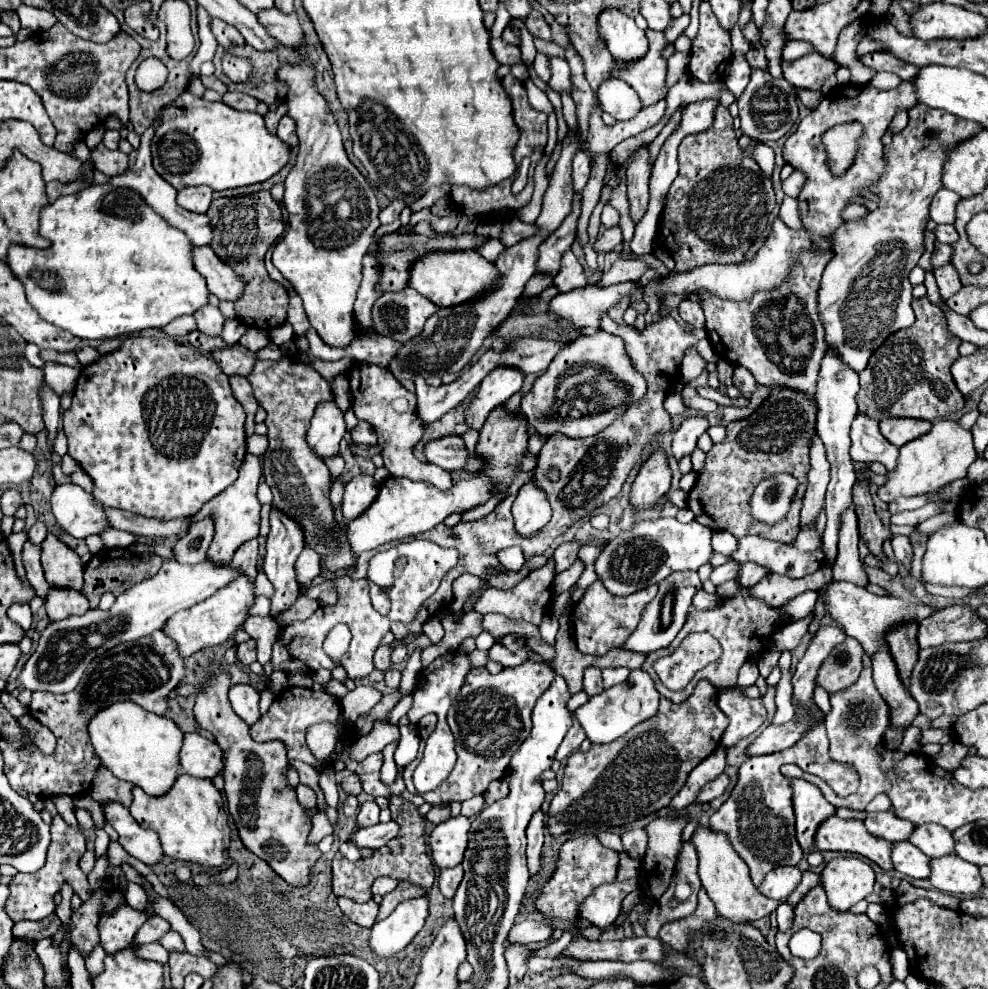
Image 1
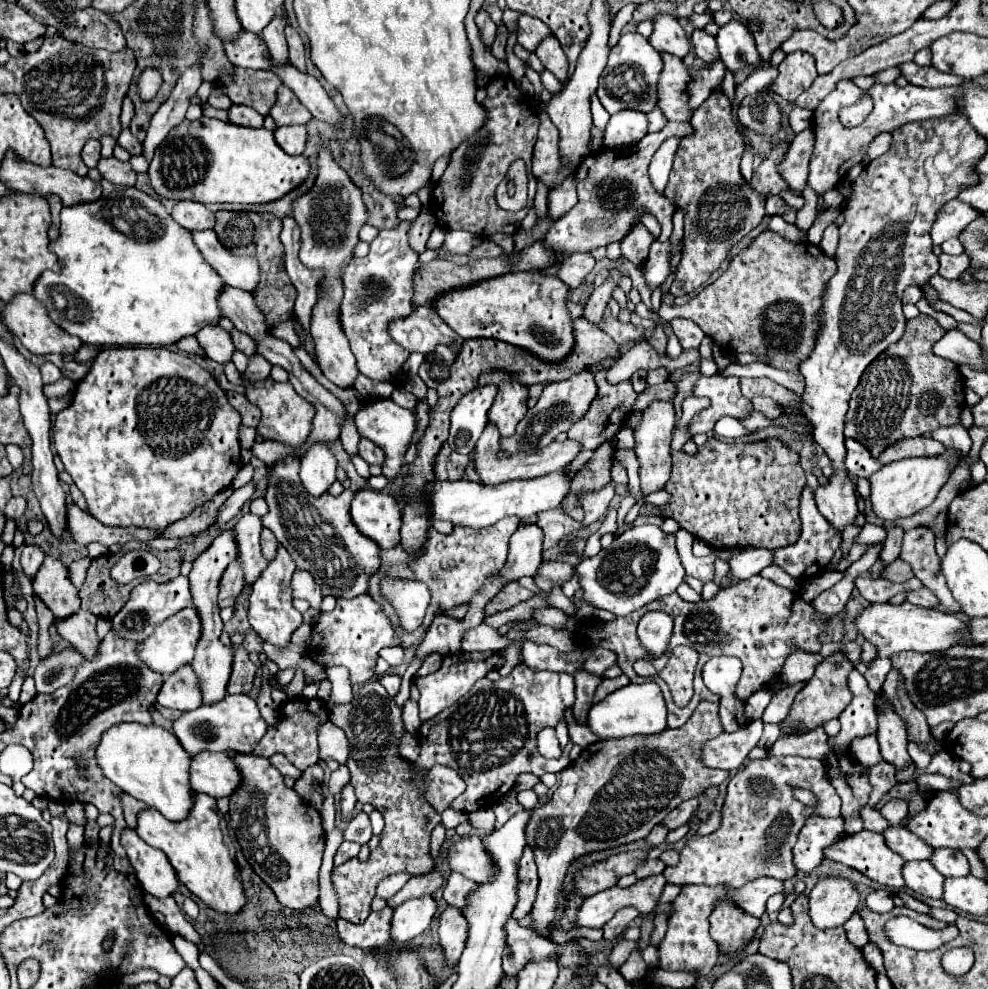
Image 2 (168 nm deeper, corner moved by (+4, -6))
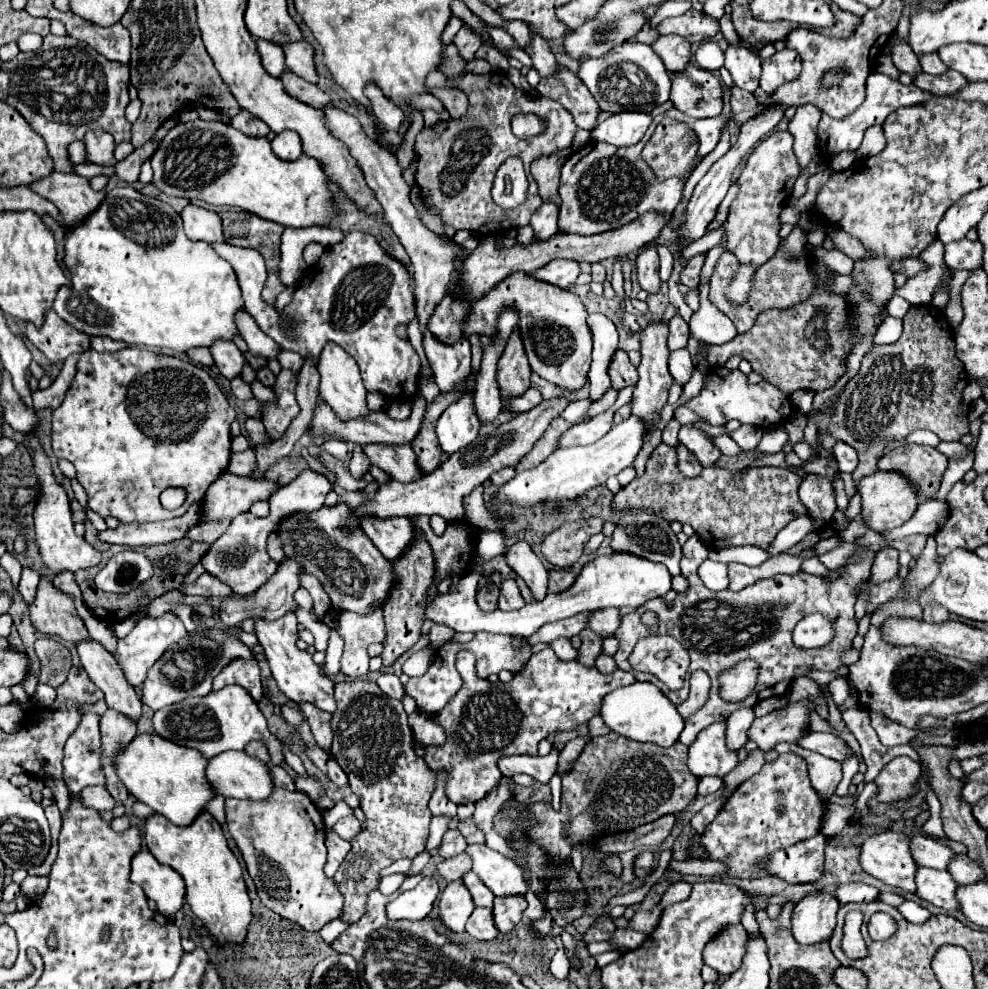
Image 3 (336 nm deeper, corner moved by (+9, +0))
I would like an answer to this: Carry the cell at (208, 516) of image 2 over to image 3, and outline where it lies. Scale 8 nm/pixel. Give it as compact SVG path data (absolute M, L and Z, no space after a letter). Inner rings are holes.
M223 472L223 476L219 476L219 480L215 480L209 486L207 494L203 496L201 520L211 522L211 520L235 518L239 512L247 512L253 502L267 500L275 488L277 484L265 478L251 480Z

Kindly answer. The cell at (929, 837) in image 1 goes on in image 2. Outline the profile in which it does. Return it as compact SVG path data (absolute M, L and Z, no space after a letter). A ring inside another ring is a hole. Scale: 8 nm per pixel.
M942 848L942 850L934 850L930 862L936 866L936 870L940 874L944 874L946 878L956 878L956 876L968 876L970 874L970 864L966 860L966 856L958 850L950 850L950 848Z

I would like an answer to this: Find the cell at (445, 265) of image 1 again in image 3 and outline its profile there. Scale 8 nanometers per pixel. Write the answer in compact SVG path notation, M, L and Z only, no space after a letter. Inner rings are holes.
M515 272L471 306L463 332L467 336L497 336L497 320L503 310L515 310L519 314L521 340L535 374L567 390L575 390L585 384L591 364L591 330L587 328L587 310L579 296L553 284L535 280L525 272Z

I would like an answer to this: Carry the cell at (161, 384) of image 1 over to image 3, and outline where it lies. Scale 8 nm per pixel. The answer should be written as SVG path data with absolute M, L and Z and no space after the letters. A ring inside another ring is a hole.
M125 348L114 353L98 353L88 350L80 355L77 363L77 374L67 390L67 396L63 400L63 404L53 410L53 430L51 430L51 444L53 444L53 454L57 458L65 458L69 460L75 470L77 470L77 480L79 484L85 488L87 492L87 506L97 512L101 518L113 516L119 522L157 522L157 520L167 520L167 518L177 518L183 516L183 512L187 512L189 506L197 504L203 494L207 492L209 484L213 484L225 470L229 464L229 456L231 456L231 434L229 434L229 424L235 420L235 410L231 408L231 404L227 402L227 398L223 396L221 388L215 384L215 380L209 376L209 372L197 364L189 364L187 360L181 360L177 356L143 356L137 348ZM167 486L183 486L187 490L187 500L181 508L177 510L165 510L159 502L159 494L167 488Z

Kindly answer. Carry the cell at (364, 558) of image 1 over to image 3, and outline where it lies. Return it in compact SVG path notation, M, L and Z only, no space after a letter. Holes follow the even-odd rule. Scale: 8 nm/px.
M417 516L417 526L423 530L427 542L433 548L435 556L435 578L433 584L439 584L445 578L451 578L451 590L459 584L461 574L469 568L473 562L473 532L477 530L471 524L465 524L465 520L449 522L443 536L437 536L427 516Z

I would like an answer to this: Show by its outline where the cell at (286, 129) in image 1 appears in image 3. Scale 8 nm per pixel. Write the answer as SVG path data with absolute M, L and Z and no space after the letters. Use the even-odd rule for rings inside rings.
M293 130L279 132L271 140L271 146L273 146L273 152L283 160L297 160L301 154L301 138L295 136Z

